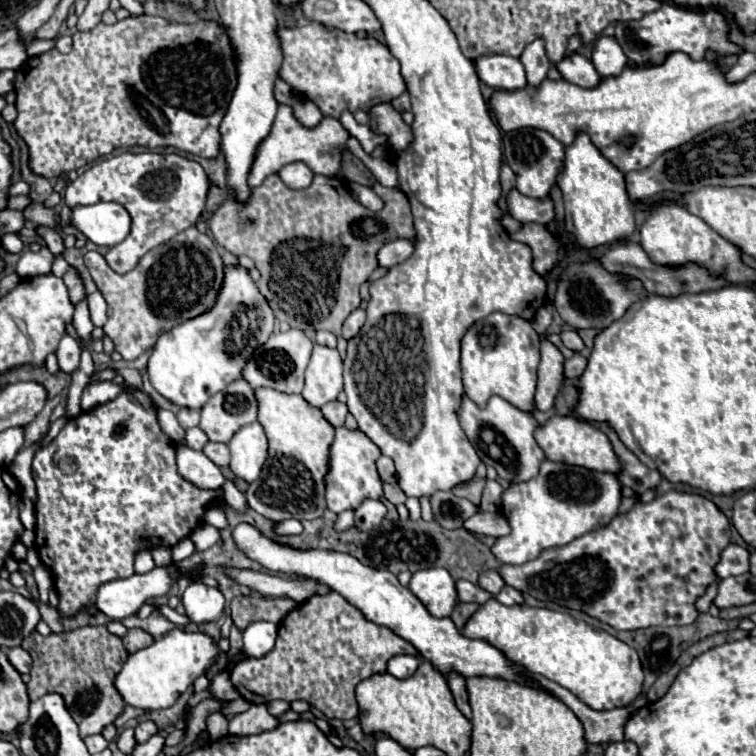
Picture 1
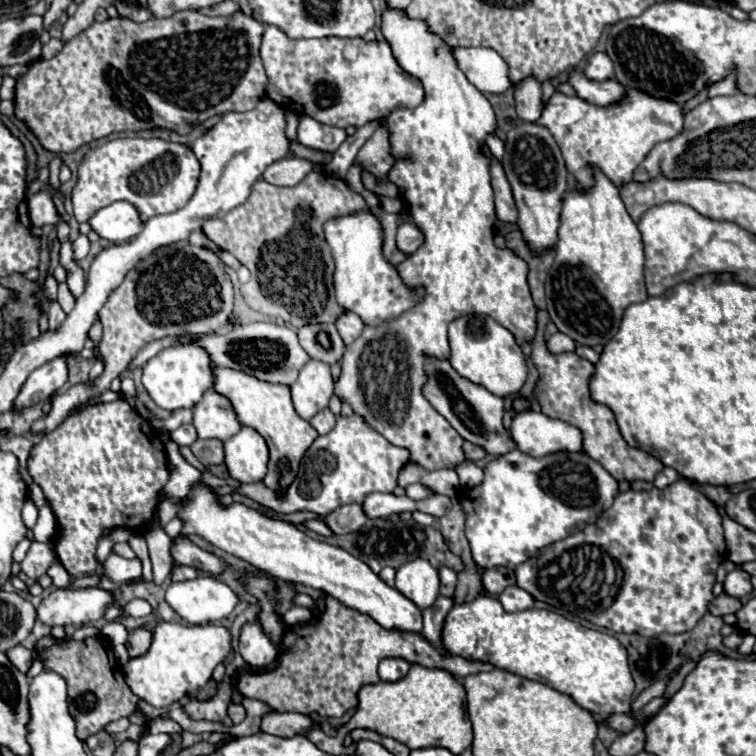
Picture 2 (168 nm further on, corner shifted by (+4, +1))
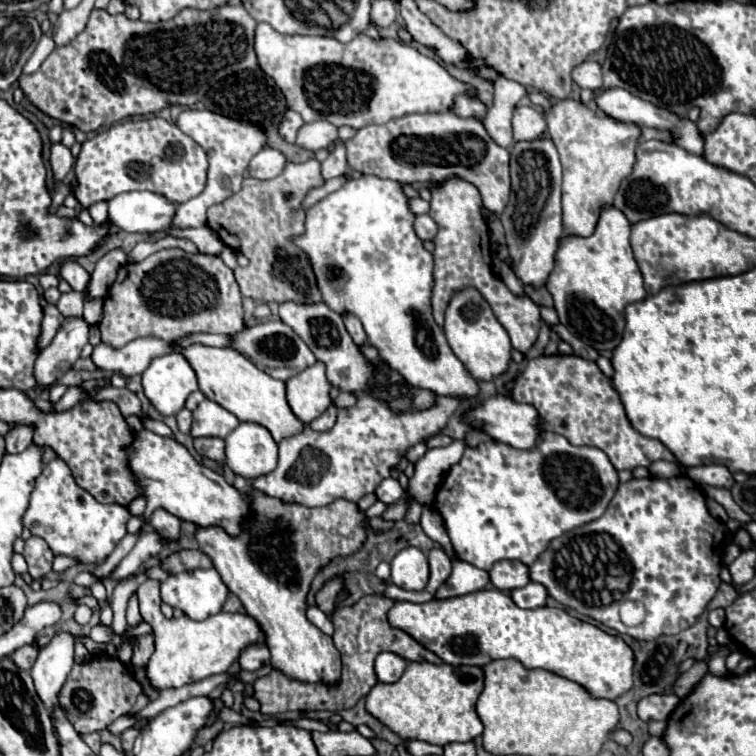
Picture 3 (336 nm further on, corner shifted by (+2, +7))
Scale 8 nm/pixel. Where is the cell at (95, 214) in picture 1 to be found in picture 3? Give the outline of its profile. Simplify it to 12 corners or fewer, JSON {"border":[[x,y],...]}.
{"border":[[150,191],[108,201],[108,221],[128,233],[170,227],[176,203]]}

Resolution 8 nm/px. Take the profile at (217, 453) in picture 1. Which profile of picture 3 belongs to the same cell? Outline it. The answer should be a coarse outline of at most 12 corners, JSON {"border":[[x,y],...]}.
{"border":[[196,437],[194,449],[208,459],[224,461],[224,439]]}

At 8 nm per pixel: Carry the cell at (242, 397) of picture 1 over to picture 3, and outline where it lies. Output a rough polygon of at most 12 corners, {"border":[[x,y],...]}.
{"border":[[216,401],[194,409],[192,437],[226,437],[240,421]]}

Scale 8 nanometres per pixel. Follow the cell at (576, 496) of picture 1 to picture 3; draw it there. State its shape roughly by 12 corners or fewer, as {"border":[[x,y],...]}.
{"border":[[466,447],[434,507],[458,557],[532,565],[606,511],[604,451]]}

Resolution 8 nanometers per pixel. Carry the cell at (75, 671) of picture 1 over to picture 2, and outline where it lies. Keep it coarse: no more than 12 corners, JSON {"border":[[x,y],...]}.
{"border":[[90,637],[38,657],[60,671],[86,741],[128,717],[138,697],[108,641]]}

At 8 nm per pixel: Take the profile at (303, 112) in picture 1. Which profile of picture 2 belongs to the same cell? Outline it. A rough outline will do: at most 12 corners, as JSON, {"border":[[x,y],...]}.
{"border":[[300,117],[298,141],[334,153],[346,131]]}

